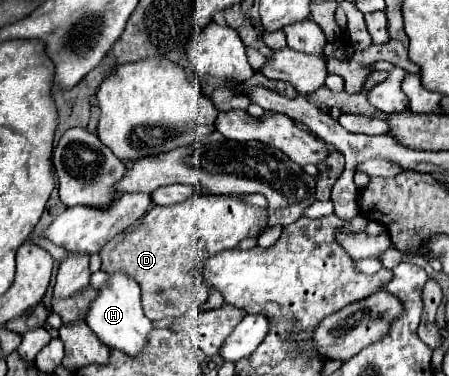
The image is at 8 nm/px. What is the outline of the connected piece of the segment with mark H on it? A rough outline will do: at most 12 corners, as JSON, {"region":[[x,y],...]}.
{"region":[[112,274],[86,324],[112,350],[144,352],[140,286]]}

